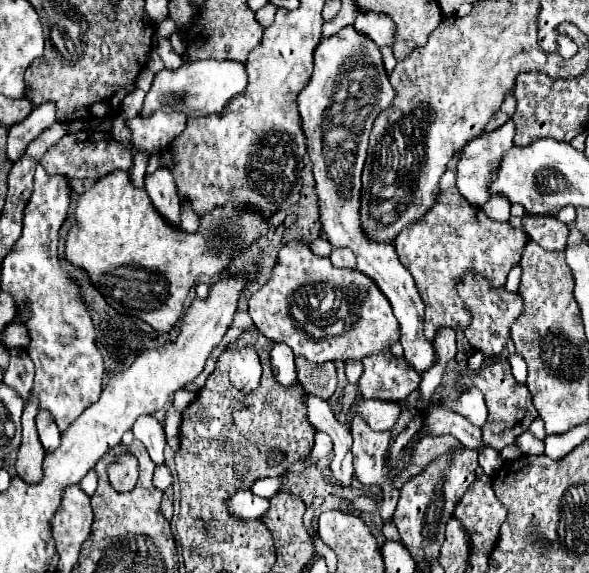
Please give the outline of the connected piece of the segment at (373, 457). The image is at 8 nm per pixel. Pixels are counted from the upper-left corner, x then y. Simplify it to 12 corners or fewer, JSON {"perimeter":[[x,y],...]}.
{"perimeter":[[360,418],[354,438],[354,476],[378,484],[382,520],[392,518],[398,502],[386,470],[390,432],[370,430]]}

